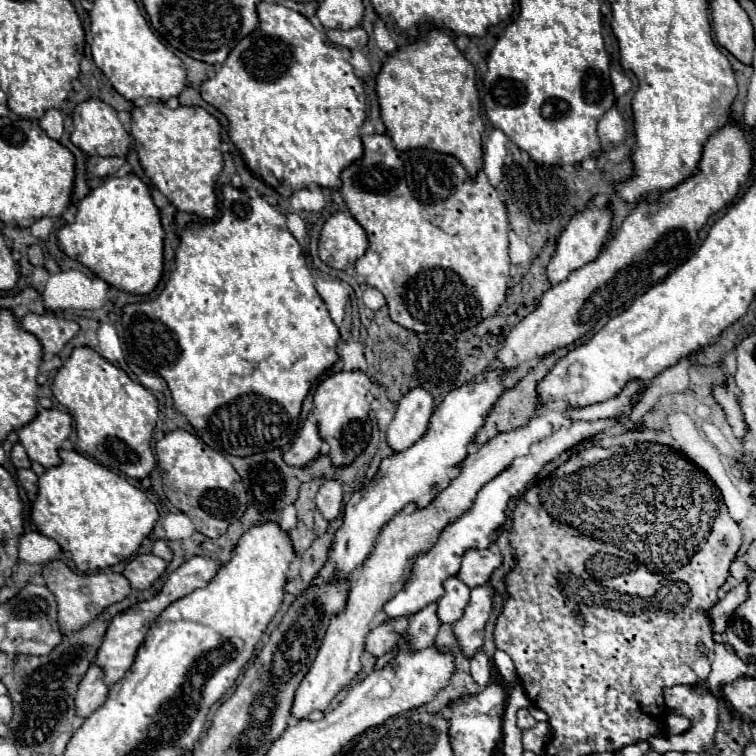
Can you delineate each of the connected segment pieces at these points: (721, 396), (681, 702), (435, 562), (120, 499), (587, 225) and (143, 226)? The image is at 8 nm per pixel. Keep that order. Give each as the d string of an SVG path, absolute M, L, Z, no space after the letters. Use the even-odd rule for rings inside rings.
M716 386L714 388L714 398L716 402L722 406L724 414L726 414L726 420L728 424L732 426L734 430L734 436L744 442L744 434L746 434L746 424L744 424L744 416L742 416L742 410L740 410L740 404L738 400L728 392L726 386Z
M674 686L670 690L664 692L666 698L666 706L670 712L674 714L682 714L688 716L692 720L690 730L686 730L680 736L672 736L672 738L652 738L650 740L650 748L654 748L658 754L668 752L668 750L680 750L680 752L706 752L710 750L710 746L714 744L714 732L718 726L718 712L720 712L720 698L716 698L716 694L708 688L708 686Z
M596 420L596 422L574 422L570 428L560 428L558 432L554 432L552 436L540 440L538 444L534 444L530 448L530 454L528 456L522 456L522 458L516 458L504 472L500 472L494 480L490 480L476 496L472 508L462 514L462 518L448 526L442 536L438 538L438 542L432 546L430 552L418 556L418 560L414 562L412 566L412 576L408 578L408 582L404 584L402 592L398 592L386 606L384 606L384 614L386 614L386 620L396 620L400 616L412 616L420 610L424 610L424 606L436 602L438 598L442 598L444 594L444 580L450 578L450 576L456 576L460 572L460 560L464 556L466 550L470 548L490 548L504 522L506 522L506 510L508 510L508 502L518 496L524 486L548 464L552 462L554 458L558 458L562 452L568 452L570 448L578 446L582 440L586 440L588 436L600 432L600 430L606 430L606 428L612 428L614 426L614 420Z
M60 450L60 456L62 464L48 468L38 480L38 496L32 508L32 520L36 528L48 538L56 540L64 552L70 552L72 560L82 572L98 568L102 570L122 560L128 560L140 548L142 540L152 532L158 520L158 510L154 502L142 490L132 486L124 476L108 470L106 466L98 464L88 456L82 456L74 450Z
M590 202L584 212L576 214L576 216L570 220L570 224L564 228L564 232L560 234L560 244L556 246L556 252L554 252L552 260L550 260L550 264L546 266L548 282L550 282L550 284L558 284L558 282L566 280L572 270L582 268L584 264L592 262L592 260L598 256L598 252L602 250L602 246L604 246L608 228L610 228L610 210L608 210L608 208L596 208L596 206Z
M136 174L104 178L92 188L80 200L74 224L68 224L58 232L58 244L70 258L82 262L110 286L124 292L148 294L162 278L164 230L160 212L148 184Z

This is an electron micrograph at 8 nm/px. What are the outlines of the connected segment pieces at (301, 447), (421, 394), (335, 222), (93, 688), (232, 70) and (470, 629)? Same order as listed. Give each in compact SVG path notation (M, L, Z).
M306 420L300 436L292 444L292 448L284 454L284 462L300 468L300 466L306 466L308 462L312 462L316 456L320 456L322 450L324 450L324 442L318 434L316 424L312 420Z
M424 388L408 392L396 408L394 420L386 430L388 446L394 452L404 452L408 446L416 444L428 430L428 420L432 416L434 400Z
M346 212L332 214L320 234L320 260L336 270L352 266L368 248L364 228Z
M92 664L78 686L78 694L76 694L78 714L86 718L92 712L96 712L106 702L108 690L110 690L110 686L104 682L104 670L100 666Z
M260 2L256 10L260 18L258 28L242 38L218 66L214 78L202 84L202 98L228 118L228 134L240 148L248 168L278 194L292 196L292 192L312 182L324 188L338 188L340 172L364 152L360 126L366 120L366 92L350 64L352 52L330 44L326 34L296 10L266 2Z
M490 582L476 586L470 596L470 604L464 610L464 616L454 624L454 634L468 658L472 658L484 640L484 626L492 614L494 604L494 586Z

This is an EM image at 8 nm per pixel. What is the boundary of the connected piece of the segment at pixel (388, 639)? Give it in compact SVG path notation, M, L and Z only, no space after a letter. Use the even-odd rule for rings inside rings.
M384 622L382 626L374 628L368 636L366 636L366 652L370 652L374 658L384 656L386 652L390 652L394 646L398 646L400 642L400 634L394 630L394 622Z

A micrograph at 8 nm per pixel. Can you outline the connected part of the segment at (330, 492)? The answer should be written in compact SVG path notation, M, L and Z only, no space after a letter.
M324 480L316 494L316 508L326 522L332 522L342 512L342 486L336 480Z

